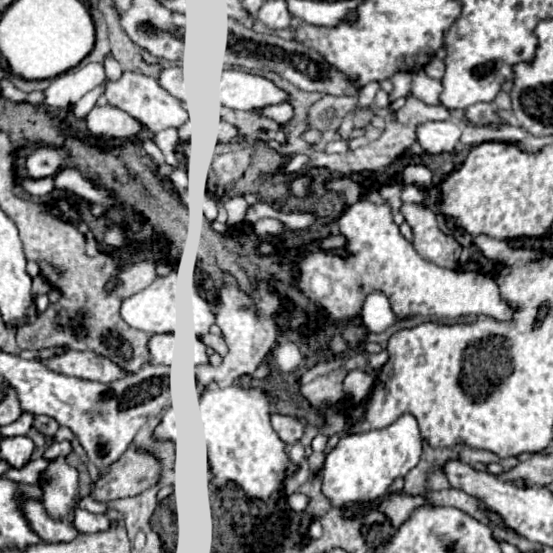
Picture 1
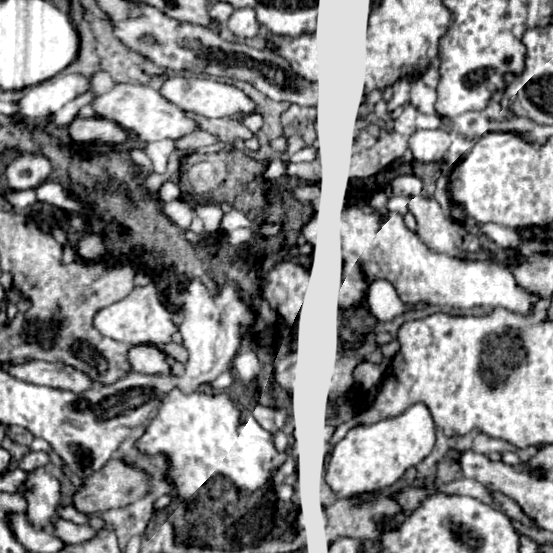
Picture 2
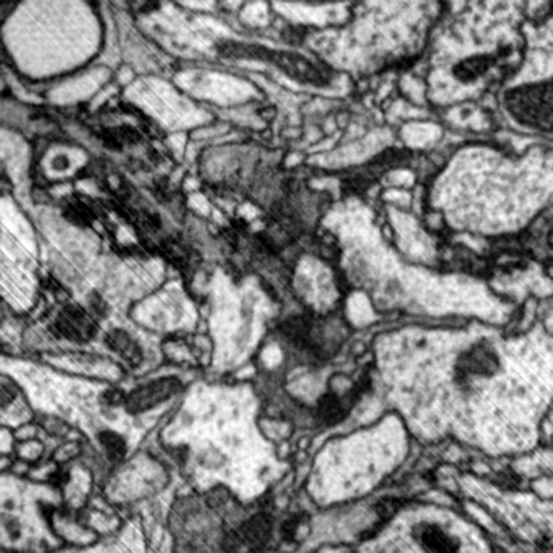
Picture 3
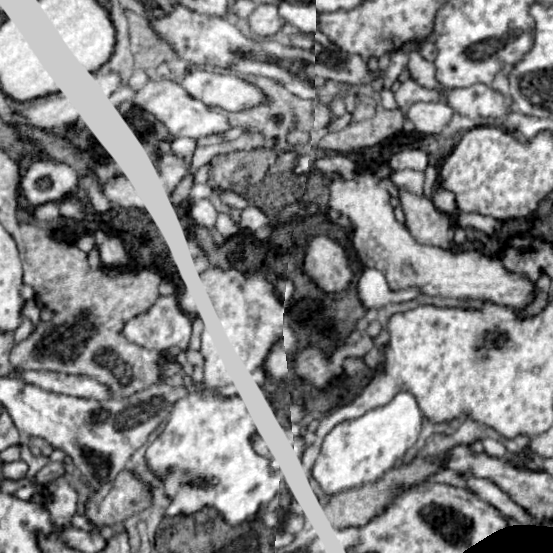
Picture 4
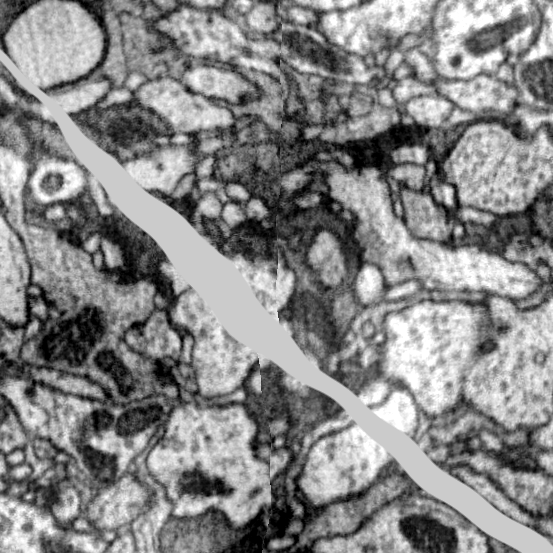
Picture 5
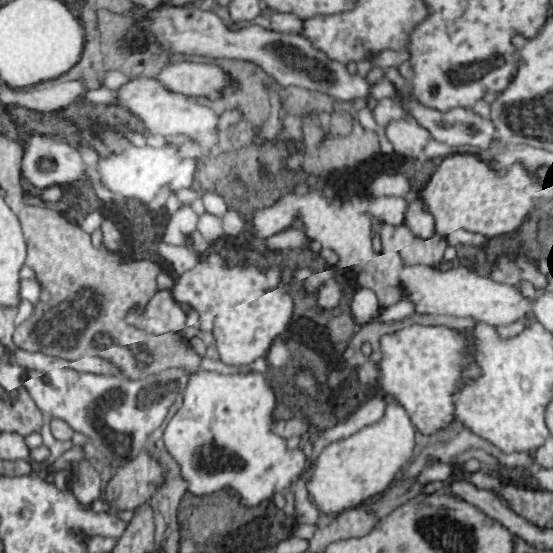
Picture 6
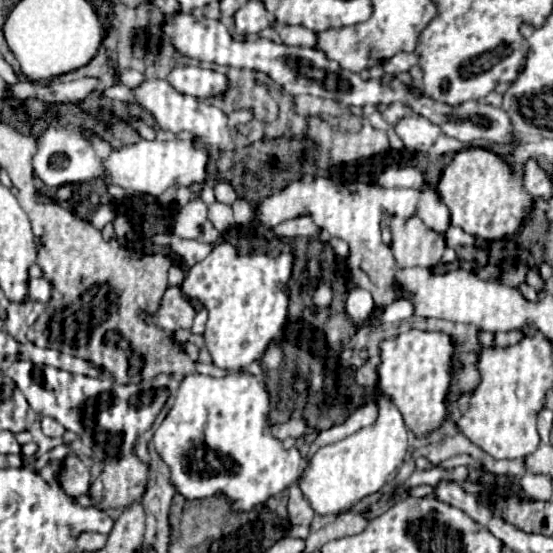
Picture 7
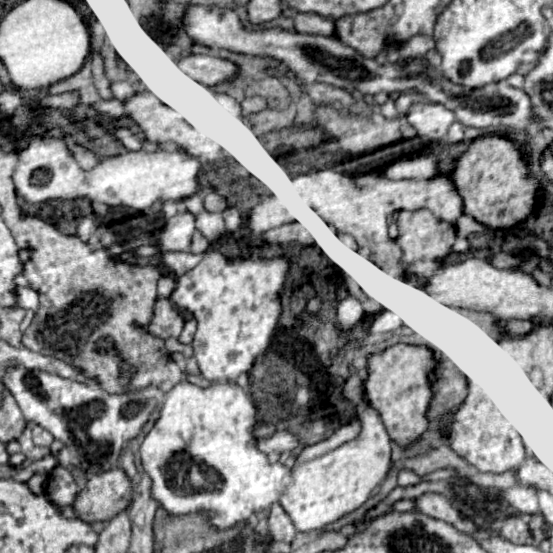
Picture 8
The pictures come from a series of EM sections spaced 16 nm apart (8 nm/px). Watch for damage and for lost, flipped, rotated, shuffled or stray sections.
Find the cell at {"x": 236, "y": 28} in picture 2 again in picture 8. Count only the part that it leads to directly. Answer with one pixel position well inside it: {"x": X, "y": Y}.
{"x": 264, "y": 7}

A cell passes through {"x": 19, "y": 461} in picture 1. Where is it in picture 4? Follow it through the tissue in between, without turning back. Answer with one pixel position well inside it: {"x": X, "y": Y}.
{"x": 17, "y": 470}

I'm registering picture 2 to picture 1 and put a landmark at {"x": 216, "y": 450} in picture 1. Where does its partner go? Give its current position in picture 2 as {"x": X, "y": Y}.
{"x": 183, "y": 459}

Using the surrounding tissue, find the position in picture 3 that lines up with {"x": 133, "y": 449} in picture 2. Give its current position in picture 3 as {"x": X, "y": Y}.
{"x": 159, "y": 440}

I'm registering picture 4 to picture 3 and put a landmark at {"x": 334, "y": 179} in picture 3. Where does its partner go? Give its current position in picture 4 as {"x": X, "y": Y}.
{"x": 345, "y": 161}

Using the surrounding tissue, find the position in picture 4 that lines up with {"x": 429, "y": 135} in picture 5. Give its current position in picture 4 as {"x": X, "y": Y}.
{"x": 429, "y": 140}

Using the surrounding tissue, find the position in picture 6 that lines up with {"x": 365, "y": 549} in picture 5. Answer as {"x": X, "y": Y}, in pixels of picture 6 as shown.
{"x": 379, "y": 552}

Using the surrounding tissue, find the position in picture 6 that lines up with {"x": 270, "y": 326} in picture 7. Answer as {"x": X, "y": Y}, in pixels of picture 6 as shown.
{"x": 277, "y": 325}

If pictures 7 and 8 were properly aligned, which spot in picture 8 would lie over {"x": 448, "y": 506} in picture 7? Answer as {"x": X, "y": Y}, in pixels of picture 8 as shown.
{"x": 433, "y": 520}

